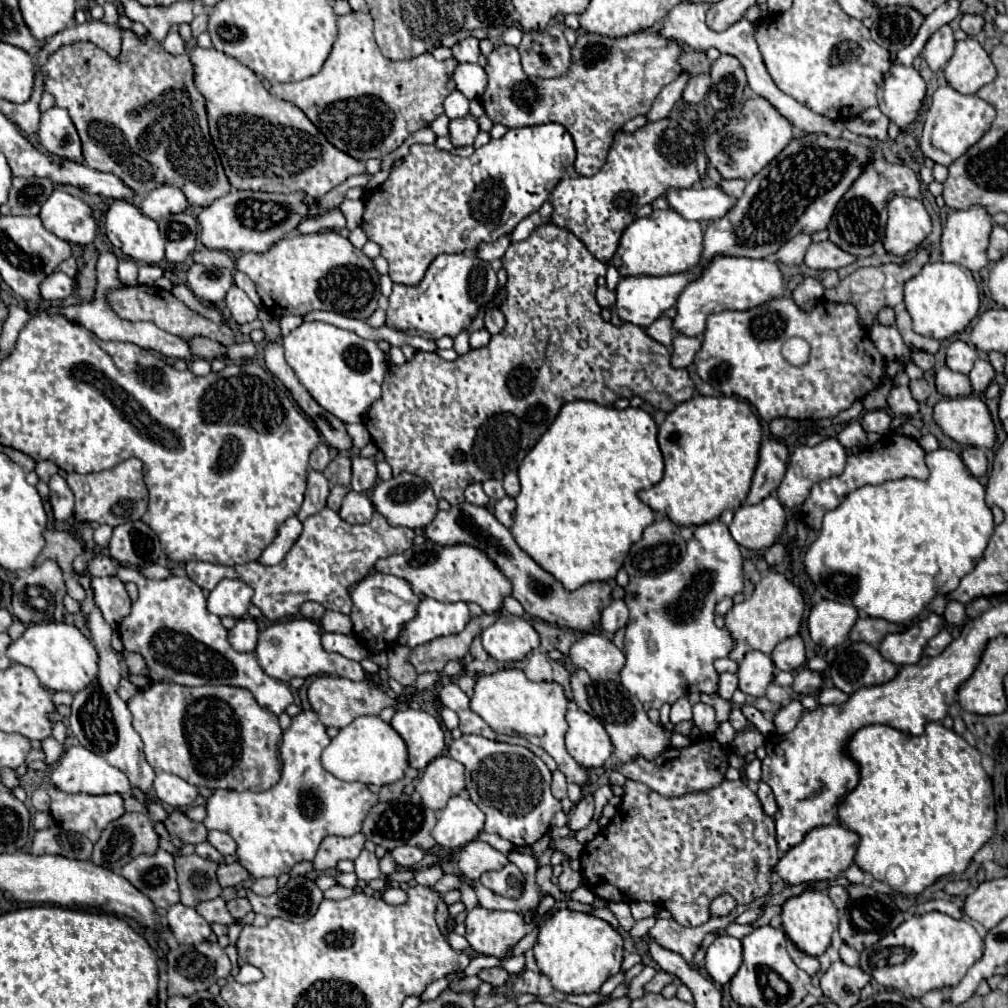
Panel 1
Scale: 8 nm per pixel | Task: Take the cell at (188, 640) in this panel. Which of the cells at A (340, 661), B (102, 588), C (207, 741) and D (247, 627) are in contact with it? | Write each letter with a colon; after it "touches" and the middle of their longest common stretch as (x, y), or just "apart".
A: touches (267, 673)
B: touches (125, 617)
C: touches (219, 685)
D: touches (234, 647)

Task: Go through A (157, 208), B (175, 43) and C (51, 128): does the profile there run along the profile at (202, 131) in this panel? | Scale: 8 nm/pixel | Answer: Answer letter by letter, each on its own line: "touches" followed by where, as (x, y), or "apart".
A: touches (169, 186)
B: touches (169, 53)
C: touches (75, 128)

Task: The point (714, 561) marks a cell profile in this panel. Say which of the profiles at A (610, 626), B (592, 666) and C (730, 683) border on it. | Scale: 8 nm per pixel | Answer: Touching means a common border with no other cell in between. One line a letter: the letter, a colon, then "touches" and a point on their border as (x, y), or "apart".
A: touches (627, 621)
B: touches (622, 653)
C: touches (718, 684)

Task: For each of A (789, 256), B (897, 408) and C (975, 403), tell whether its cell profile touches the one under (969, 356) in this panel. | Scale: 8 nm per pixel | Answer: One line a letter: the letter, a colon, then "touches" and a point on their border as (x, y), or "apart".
A: apart
B: apart
C: apart

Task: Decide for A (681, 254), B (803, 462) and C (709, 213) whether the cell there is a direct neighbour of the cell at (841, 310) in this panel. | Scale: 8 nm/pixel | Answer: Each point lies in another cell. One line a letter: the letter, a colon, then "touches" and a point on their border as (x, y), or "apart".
A: apart
B: apart
C: apart

